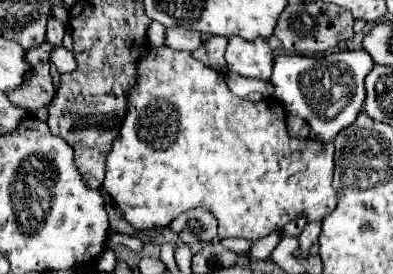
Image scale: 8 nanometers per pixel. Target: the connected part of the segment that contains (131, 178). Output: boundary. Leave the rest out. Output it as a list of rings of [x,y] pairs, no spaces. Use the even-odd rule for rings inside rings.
[[[151,46],[147,56],[139,58],[139,62],[137,62],[137,82],[127,92],[127,116],[121,124],[119,136],[113,140],[111,150],[107,154],[107,174],[105,174],[103,188],[111,194],[111,198],[115,200],[119,210],[123,212],[123,218],[135,230],[155,228],[155,226],[165,228],[181,212],[191,210],[191,208],[205,208],[219,220],[221,238],[259,240],[259,238],[265,238],[271,232],[279,232],[285,224],[289,224],[291,220],[295,220],[299,216],[305,216],[307,222],[321,222],[325,216],[329,216],[337,206],[337,194],[331,186],[333,168],[335,168],[335,164],[333,164],[333,142],[317,142],[313,138],[301,138],[301,140],[291,138],[289,132],[287,132],[285,110],[281,108],[281,104],[277,104],[277,100],[267,98],[267,100],[261,100],[261,102],[249,102],[245,98],[239,98],[227,88],[225,76],[221,72],[205,66],[203,62],[193,58],[189,52],[177,52],[177,50],[171,50],[171,48],[165,48],[165,46],[161,46],[161,48]]]

